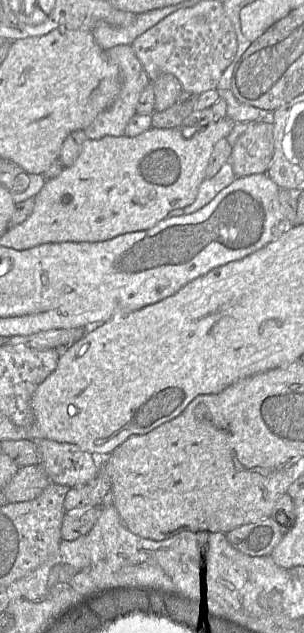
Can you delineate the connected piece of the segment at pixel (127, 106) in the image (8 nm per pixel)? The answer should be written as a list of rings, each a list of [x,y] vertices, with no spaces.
[[[122,44],[106,51],[110,63],[116,65],[121,77],[121,89],[115,101],[106,110],[96,116],[93,122],[84,130],[87,138],[97,140],[104,136],[123,136],[130,119],[137,113],[137,103],[142,91],[151,83],[140,60],[132,46]]]

